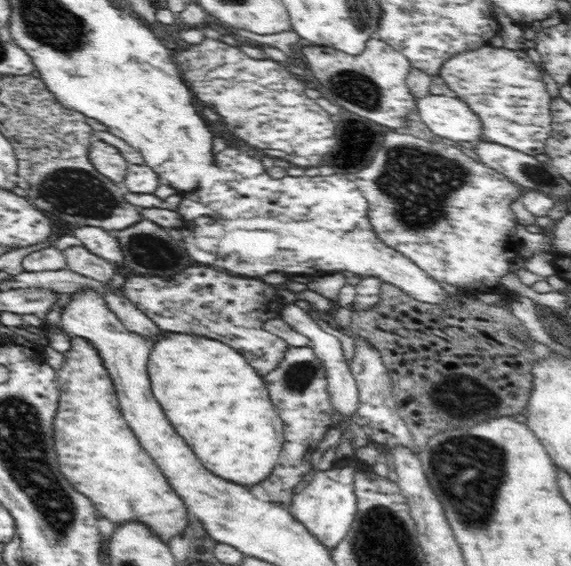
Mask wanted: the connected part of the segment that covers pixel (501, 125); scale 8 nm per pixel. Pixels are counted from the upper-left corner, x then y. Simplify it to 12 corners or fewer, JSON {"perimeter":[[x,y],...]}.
{"perimeter":[[484,44],[438,75],[480,140],[538,156],[552,96],[527,54]]}

